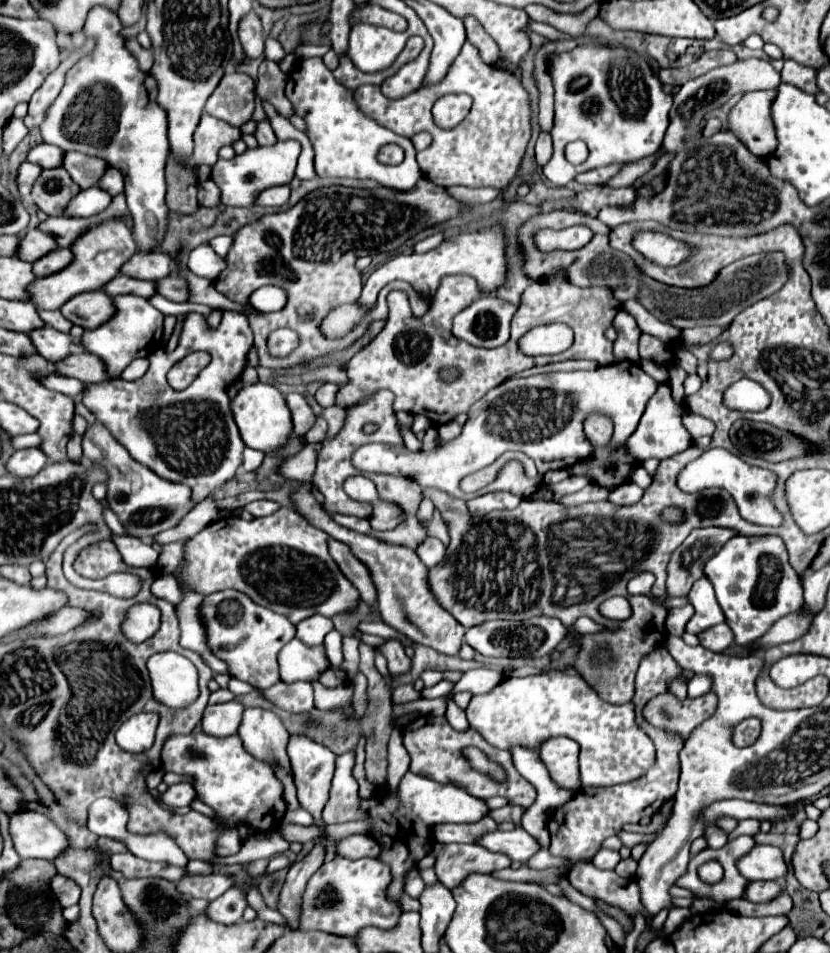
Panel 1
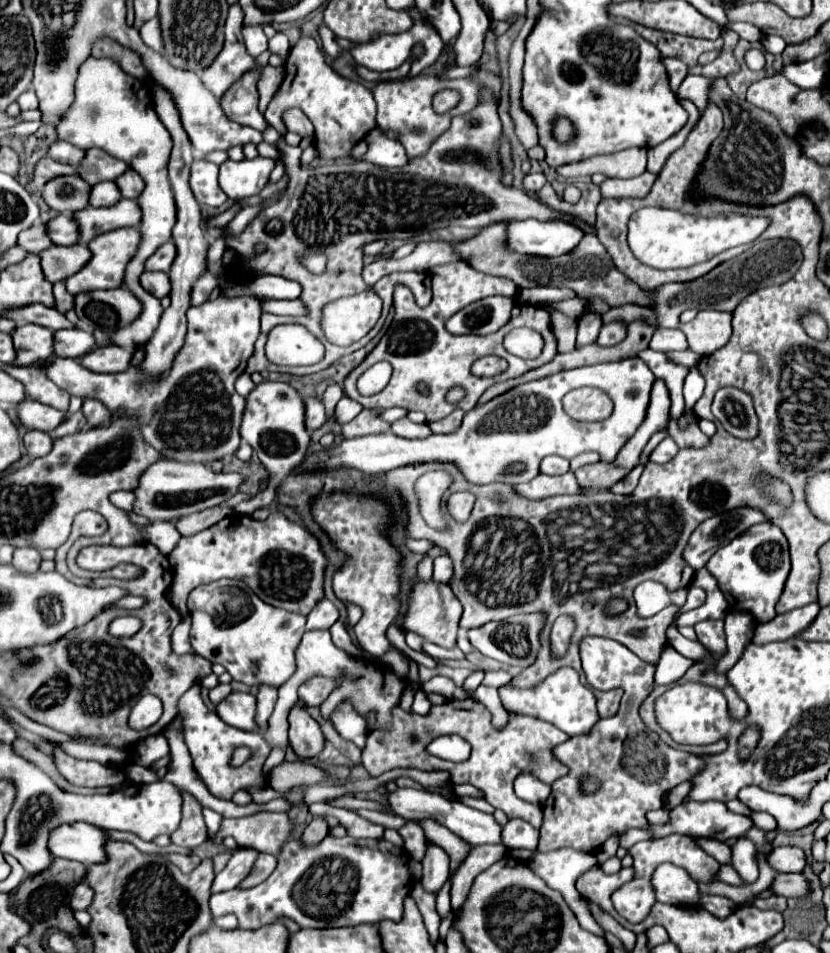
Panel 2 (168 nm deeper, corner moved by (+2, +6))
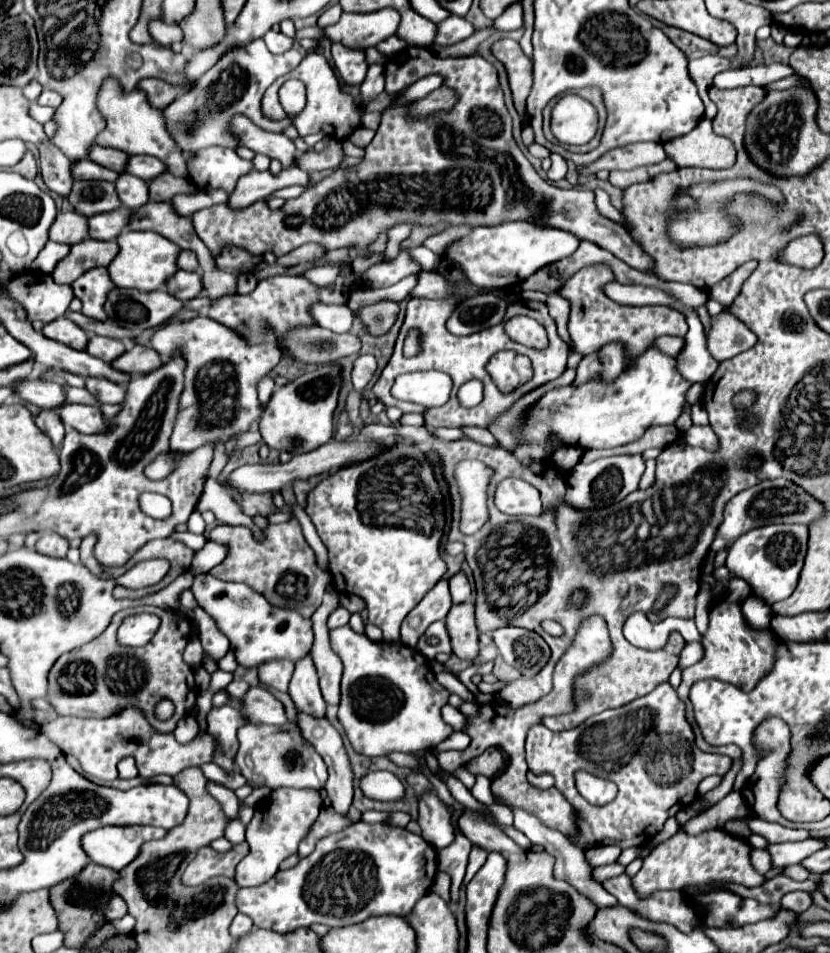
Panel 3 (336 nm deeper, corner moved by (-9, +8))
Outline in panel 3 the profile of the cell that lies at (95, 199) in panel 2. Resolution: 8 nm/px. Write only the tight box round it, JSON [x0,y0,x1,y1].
[116,173,150,209]

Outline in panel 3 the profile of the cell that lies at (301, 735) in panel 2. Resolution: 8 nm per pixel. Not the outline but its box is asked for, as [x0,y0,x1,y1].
[288,655,326,717]

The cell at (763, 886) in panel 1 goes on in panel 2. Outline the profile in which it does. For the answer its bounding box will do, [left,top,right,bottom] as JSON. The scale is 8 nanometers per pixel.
[769,873,807,897]

